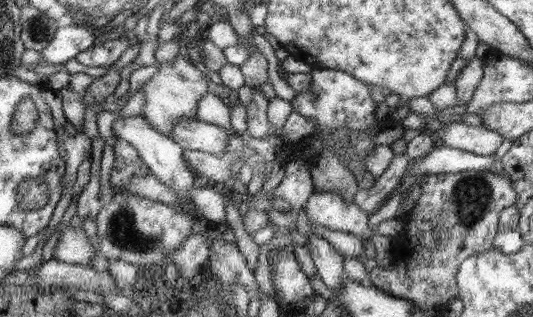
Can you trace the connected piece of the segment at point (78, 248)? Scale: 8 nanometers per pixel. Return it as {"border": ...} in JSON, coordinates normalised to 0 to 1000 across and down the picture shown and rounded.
{"border":[[[128,707],[105,776],[105,817],[126,833],[169,839],[182,801],[159,729],[141,729]]]}

